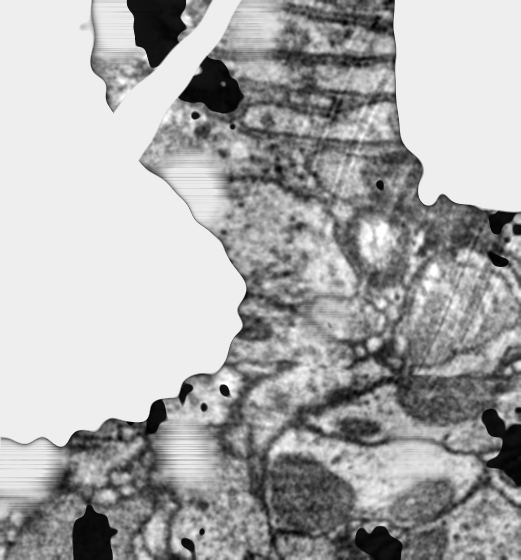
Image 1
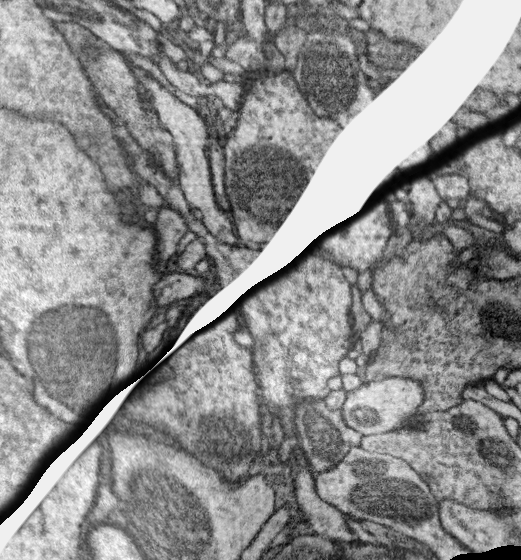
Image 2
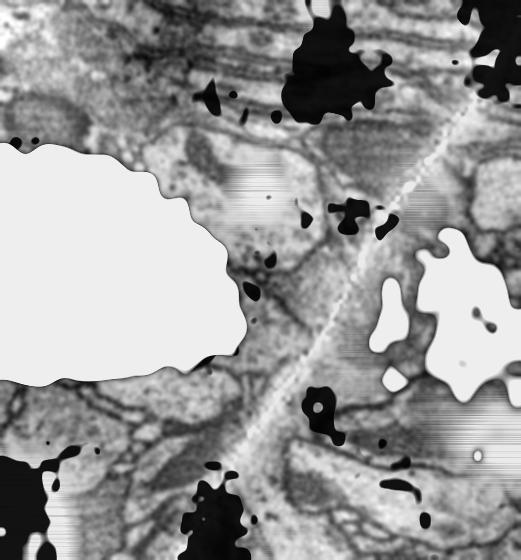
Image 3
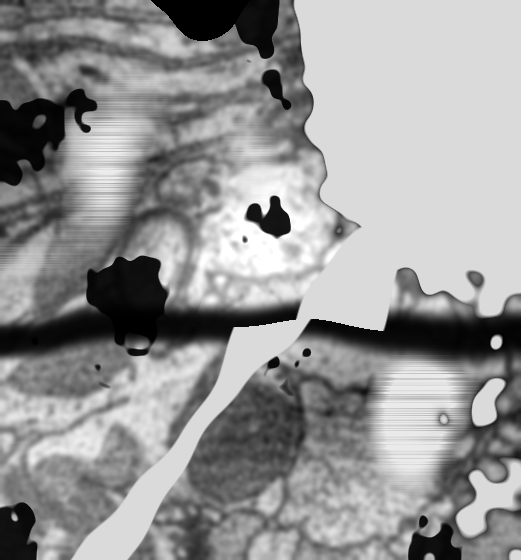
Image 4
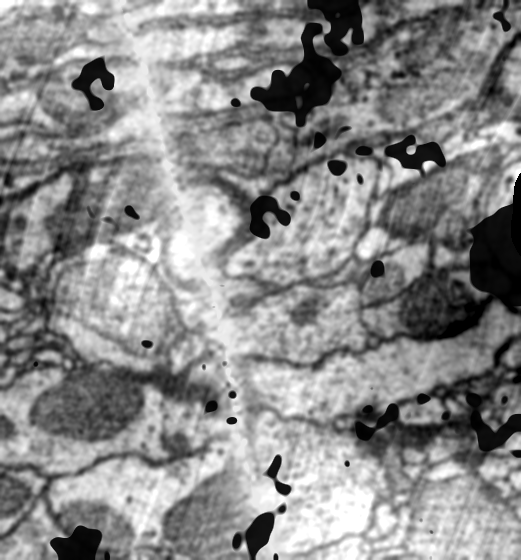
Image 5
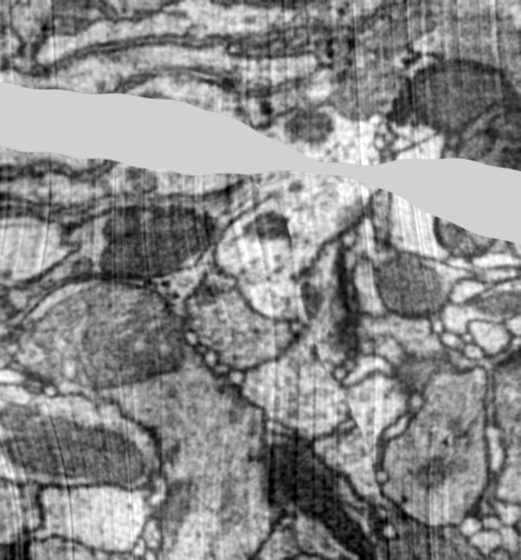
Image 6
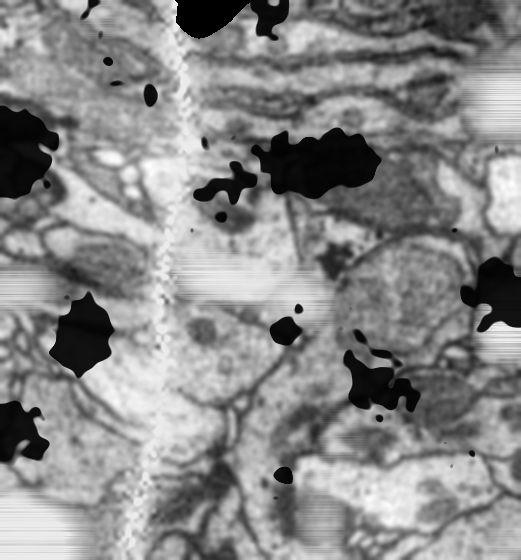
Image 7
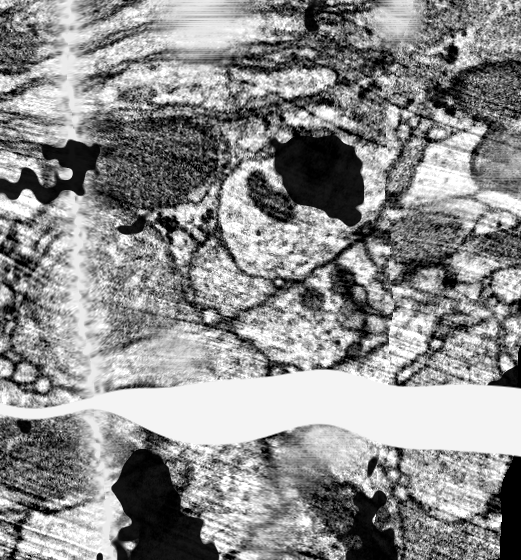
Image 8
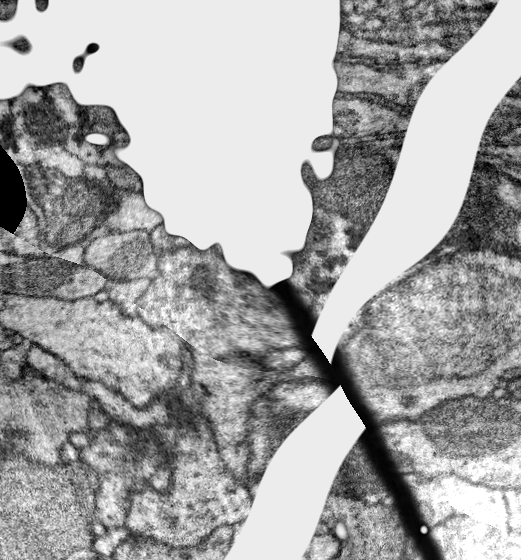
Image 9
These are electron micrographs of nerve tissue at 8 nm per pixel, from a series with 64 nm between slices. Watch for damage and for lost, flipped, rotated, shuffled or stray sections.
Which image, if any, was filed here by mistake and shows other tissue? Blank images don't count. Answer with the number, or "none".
2

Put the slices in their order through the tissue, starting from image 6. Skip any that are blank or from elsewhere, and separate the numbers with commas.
6, 8, 3, 7, 9, 1, 5, 4

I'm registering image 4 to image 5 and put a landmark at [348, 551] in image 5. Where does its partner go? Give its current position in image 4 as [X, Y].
[374, 558]

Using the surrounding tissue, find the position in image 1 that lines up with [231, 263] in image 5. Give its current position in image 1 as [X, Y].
[351, 285]

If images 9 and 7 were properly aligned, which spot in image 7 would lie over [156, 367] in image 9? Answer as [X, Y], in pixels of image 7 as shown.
[205, 433]

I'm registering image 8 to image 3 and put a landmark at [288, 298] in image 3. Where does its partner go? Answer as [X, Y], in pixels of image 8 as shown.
[252, 295]

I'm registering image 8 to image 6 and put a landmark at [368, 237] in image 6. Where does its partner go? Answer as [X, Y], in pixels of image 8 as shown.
[373, 245]

